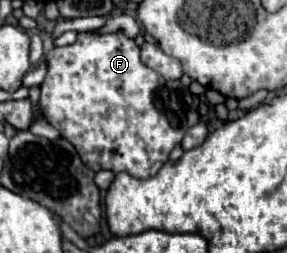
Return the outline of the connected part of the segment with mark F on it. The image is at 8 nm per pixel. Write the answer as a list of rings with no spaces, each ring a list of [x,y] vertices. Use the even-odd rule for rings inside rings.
[[[83,31],[77,33],[77,41],[73,45],[65,45],[65,47],[53,47],[51,51],[47,51],[45,55],[45,63],[47,63],[47,75],[45,81],[39,85],[41,87],[41,99],[39,99],[39,109],[45,115],[45,119],[61,133],[63,139],[67,139],[75,151],[79,153],[79,157],[83,159],[83,163],[93,169],[93,171],[101,171],[101,169],[109,169],[113,173],[121,173],[127,171],[131,177],[135,179],[147,179],[157,175],[157,171],[167,163],[169,153],[175,145],[181,143],[183,135],[187,133],[189,127],[193,127],[199,121],[199,97],[193,95],[191,91],[187,91],[181,81],[167,81],[163,75],[159,75],[157,71],[153,71],[151,67],[147,67],[141,61],[141,49],[139,45],[129,39],[123,31],[115,31],[115,33],[91,33],[91,31]]]

